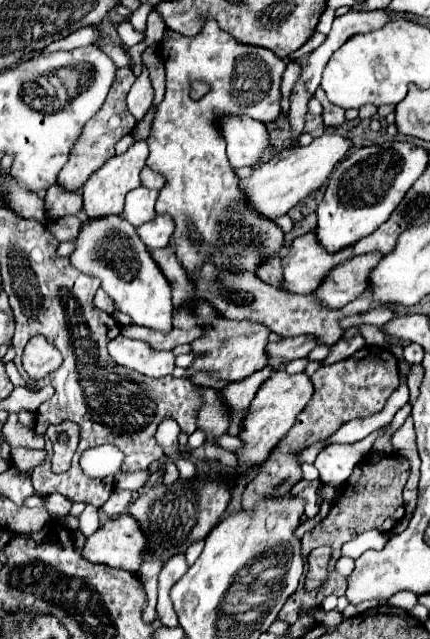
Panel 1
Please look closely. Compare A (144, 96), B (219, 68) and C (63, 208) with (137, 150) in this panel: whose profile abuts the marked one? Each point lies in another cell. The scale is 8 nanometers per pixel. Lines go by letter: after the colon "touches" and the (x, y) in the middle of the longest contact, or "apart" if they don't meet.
A: apart
B: touches (147, 152)
C: touches (82, 201)

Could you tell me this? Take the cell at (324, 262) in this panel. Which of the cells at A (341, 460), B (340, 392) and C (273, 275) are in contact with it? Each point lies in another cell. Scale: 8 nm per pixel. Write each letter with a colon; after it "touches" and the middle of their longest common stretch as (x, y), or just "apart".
A: apart
B: apart
C: touches (281, 272)

